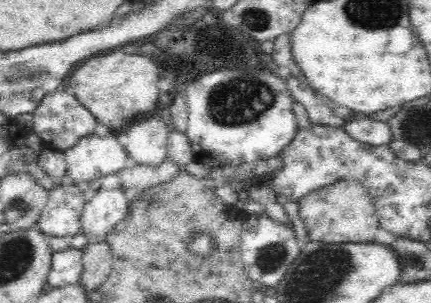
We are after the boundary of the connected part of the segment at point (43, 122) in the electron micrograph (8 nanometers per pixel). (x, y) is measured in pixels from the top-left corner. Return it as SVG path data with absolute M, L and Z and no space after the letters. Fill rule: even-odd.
M68 89L64 92L52 92L52 94L45 96L32 115L31 132L41 136L42 141L50 142L50 146L53 146L56 151L65 151L74 146L80 138L92 136L98 128L97 120L75 99L75 96Z

